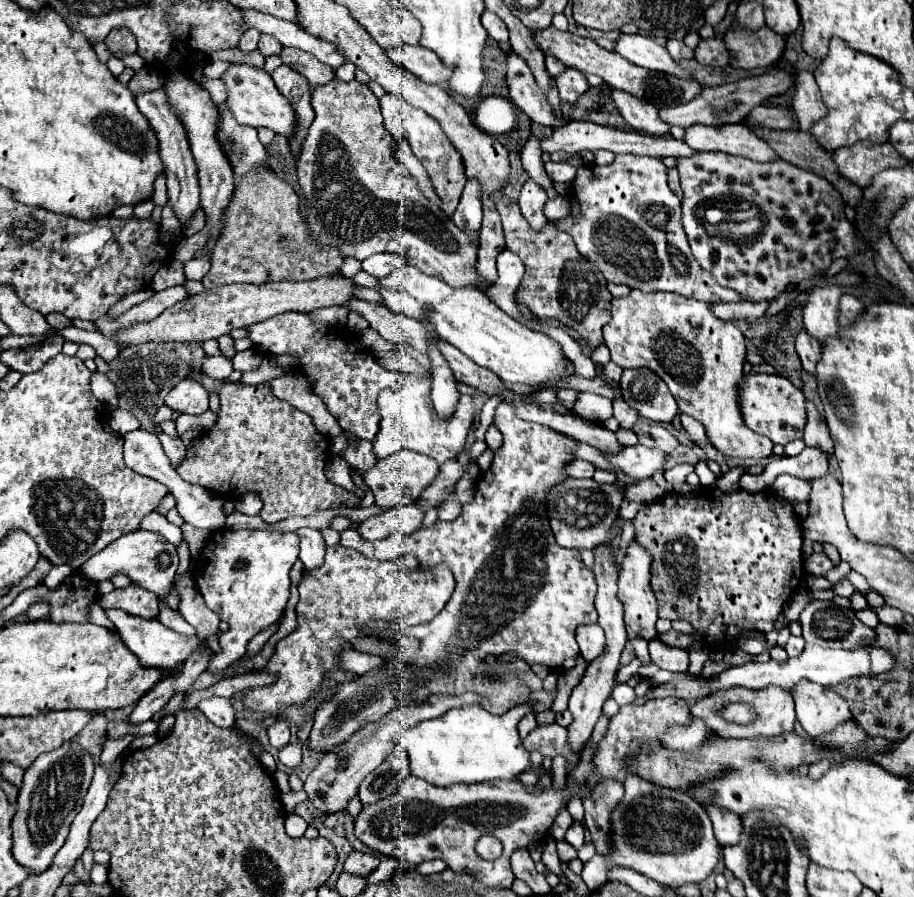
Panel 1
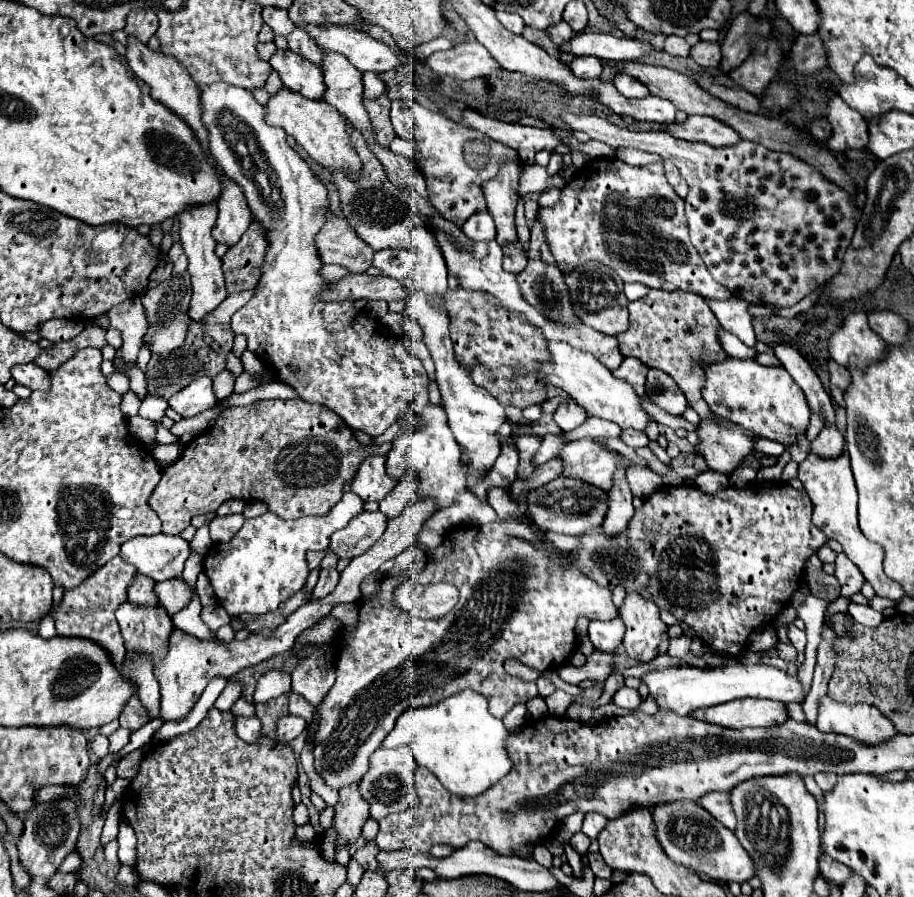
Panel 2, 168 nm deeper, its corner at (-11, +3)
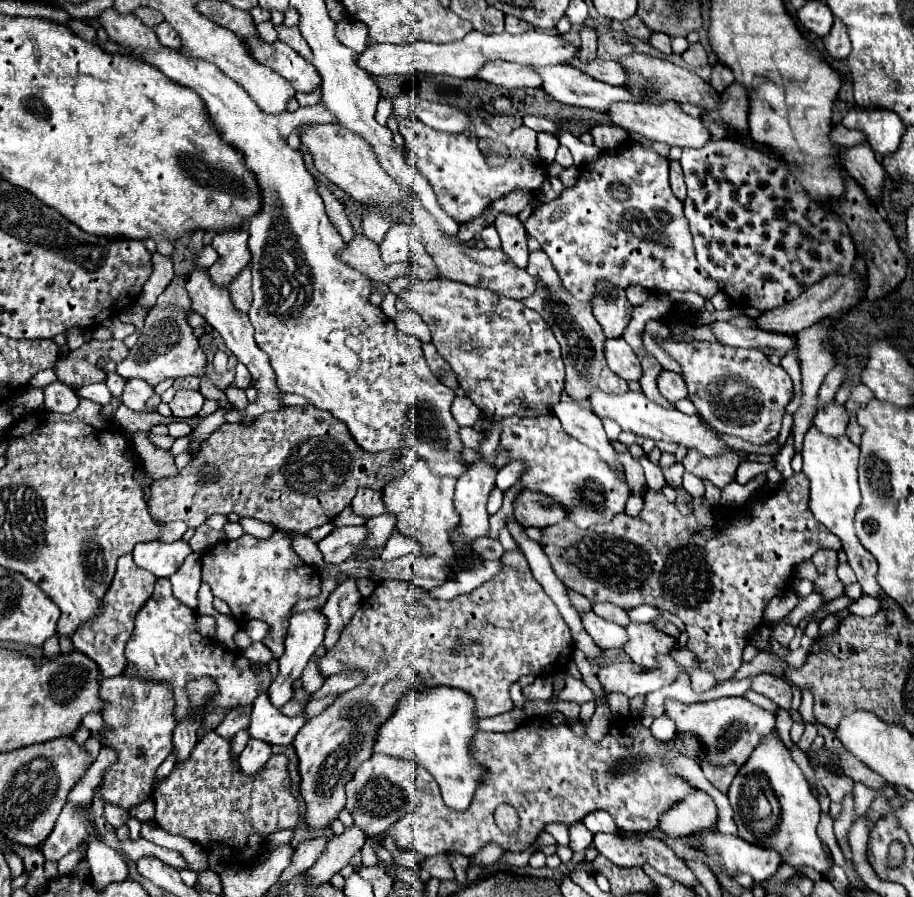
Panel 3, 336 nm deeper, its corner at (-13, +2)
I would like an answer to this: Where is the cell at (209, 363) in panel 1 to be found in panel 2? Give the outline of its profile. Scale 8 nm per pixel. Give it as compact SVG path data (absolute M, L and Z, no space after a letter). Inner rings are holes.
M224 368L214 378L214 392L216 392L218 400L224 400L226 396L230 396L234 392L234 380L236 380L236 376L232 376L232 372L228 368Z

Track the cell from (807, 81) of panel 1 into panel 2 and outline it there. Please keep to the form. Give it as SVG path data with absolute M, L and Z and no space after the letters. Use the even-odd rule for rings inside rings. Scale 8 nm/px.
M832 96L826 104L826 120L832 126L832 134L826 140L826 146L836 152L844 152L848 148L864 148L868 144L868 128L866 120L846 106L846 102L838 96Z

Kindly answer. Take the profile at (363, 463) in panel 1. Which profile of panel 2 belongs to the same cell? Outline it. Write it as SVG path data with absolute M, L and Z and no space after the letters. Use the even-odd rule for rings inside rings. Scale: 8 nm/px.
M370 454L358 468L352 492L356 492L362 500L380 502L394 486L394 478L386 474L386 458L380 454Z

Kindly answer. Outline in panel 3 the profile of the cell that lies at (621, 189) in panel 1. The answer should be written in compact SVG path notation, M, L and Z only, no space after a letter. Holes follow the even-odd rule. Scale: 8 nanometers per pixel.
M626 141L614 149L606 149L598 159L578 167L578 183L564 189L554 201L542 203L526 221L526 233L534 237L542 251L550 257L560 275L562 285L580 301L596 297L596 283L610 281L622 289L642 285L652 293L694 291L704 299L718 293L718 283L706 275L694 255L692 235L684 217L684 205L678 201L668 183L668 159L660 157L652 147L640 141Z

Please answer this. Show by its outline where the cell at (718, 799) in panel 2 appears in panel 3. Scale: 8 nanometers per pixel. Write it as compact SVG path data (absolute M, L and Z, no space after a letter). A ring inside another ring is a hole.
M694 791L680 803L680 807L672 807L664 819L660 819L660 831L672 839L688 837L696 829L716 827L718 811L712 797L704 791Z

